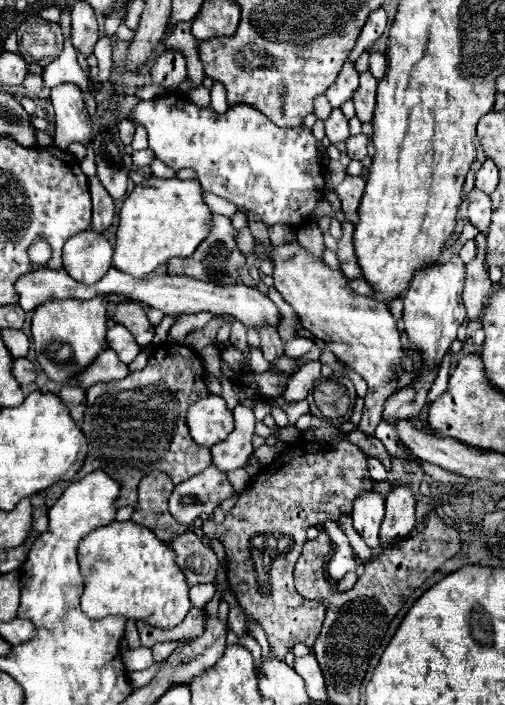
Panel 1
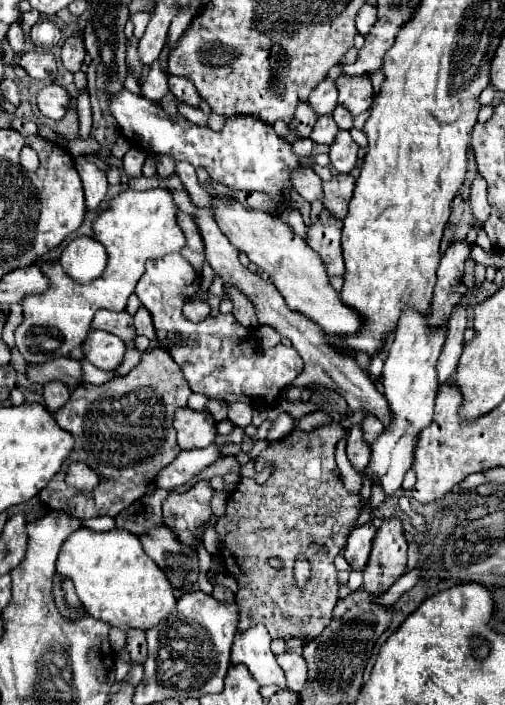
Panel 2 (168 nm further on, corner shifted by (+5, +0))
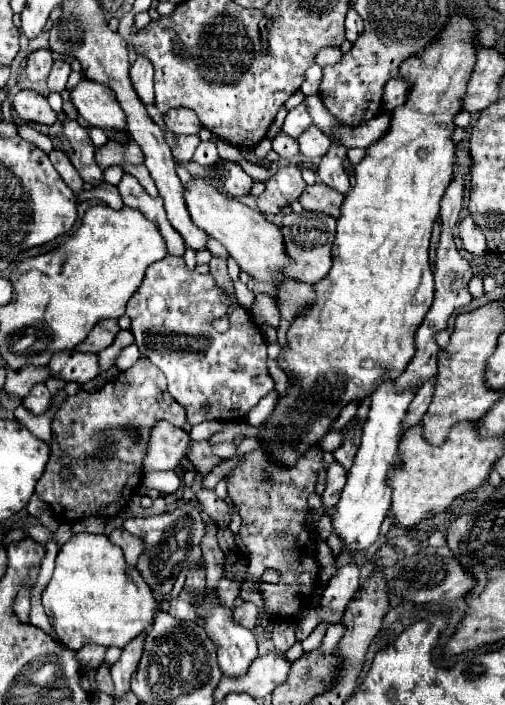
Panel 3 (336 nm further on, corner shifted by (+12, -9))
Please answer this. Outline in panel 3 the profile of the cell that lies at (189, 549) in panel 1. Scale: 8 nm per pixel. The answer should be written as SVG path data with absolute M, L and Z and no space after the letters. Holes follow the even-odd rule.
M124 528L114 530L108 538L110 538L114 544L118 544L118 546L122 548L124 558L128 560L128 564L130 564L130 566L134 566L134 564L136 564L136 560L140 558L140 552L144 552L144 544L142 544L142 540L140 540L140 538L136 538L136 536L132 536L132 534L130 534L130 532L126 532Z

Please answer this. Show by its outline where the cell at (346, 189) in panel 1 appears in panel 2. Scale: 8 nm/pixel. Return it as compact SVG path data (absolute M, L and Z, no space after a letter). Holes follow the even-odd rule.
M333 171L333 177L329 181L323 181L323 205L337 219L345 219L353 189L355 189L355 179L351 175Z

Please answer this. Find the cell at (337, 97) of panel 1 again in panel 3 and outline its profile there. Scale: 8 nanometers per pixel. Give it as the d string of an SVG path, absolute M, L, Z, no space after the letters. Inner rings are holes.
M302 102L300 106L296 106L294 110L288 112L282 130L284 130L288 136L298 138L308 126L312 126L312 116L308 116L308 108L304 108L304 102Z

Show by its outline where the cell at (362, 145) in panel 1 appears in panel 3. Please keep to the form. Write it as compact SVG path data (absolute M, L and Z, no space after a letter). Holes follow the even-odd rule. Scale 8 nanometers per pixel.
M332 144L328 152L320 158L320 164L316 170L324 184L328 184L330 188L342 194L350 190L350 180L344 168L344 160L346 160L346 148L340 144Z

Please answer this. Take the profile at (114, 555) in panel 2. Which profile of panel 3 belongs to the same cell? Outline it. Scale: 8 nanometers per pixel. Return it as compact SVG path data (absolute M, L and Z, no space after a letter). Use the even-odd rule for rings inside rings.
M74 534L60 548L56 556L54 576L42 592L42 604L52 628L56 630L60 640L72 650L80 650L84 644L124 648L130 640L152 628L154 616L158 612L158 602L152 596L152 590L148 588L148 584L144 584L144 578L136 572L136 568L126 564L122 550L106 536L96 534Z

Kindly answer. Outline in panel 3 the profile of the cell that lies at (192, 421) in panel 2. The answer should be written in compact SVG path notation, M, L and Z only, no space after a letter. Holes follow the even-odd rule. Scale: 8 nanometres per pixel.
M162 420L152 428L148 454L144 458L144 472L176 470L186 458L190 436L186 430Z

